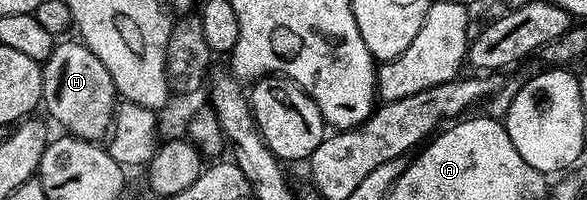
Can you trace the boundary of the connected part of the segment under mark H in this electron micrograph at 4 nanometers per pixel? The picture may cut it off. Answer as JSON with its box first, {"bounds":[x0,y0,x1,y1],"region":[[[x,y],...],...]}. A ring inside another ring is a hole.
{"bounds":[41,40,118,142],"region":[[[63,40],[56,45],[56,48],[53,53],[48,56],[46,62],[42,63],[41,69],[43,72],[42,80],[42,105],[43,108],[49,112],[50,116],[63,128],[68,135],[71,135],[75,138],[85,139],[87,141],[99,142],[102,141],[110,131],[111,121],[114,118],[115,107],[118,101],[118,90],[113,84],[113,80],[109,76],[109,72],[105,68],[105,64],[101,64],[101,60],[97,60],[97,56],[93,56],[93,52],[89,49],[88,46],[83,45],[82,41],[74,40],[75,42],[67,42],[71,40]]]}

